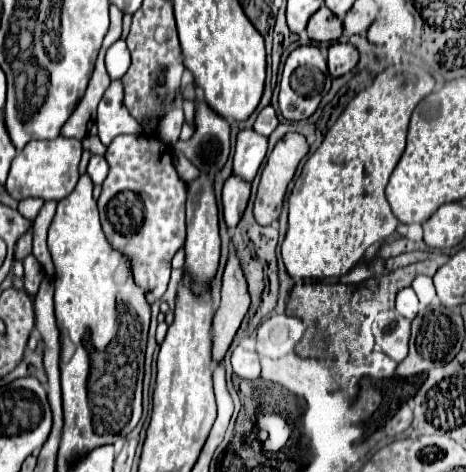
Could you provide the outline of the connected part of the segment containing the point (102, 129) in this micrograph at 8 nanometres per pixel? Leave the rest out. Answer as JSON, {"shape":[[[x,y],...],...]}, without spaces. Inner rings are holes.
{"shape":[[[113,80],[103,100],[99,102],[97,128],[99,128],[99,138],[105,146],[109,146],[113,138],[121,134],[135,134],[135,136],[145,134],[141,124],[135,118],[131,118],[127,110],[123,110],[123,82],[121,80]]]}

